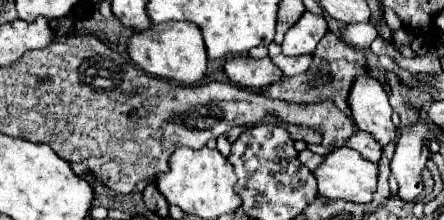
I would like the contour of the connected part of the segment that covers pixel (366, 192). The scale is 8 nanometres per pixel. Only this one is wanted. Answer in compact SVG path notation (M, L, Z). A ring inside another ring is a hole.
M340 147L324 157L324 161L318 165L316 171L312 171L318 183L318 195L326 199L342 199L352 203L370 203L372 195L376 191L376 173L378 165L368 163L356 155L356 151L348 147Z

